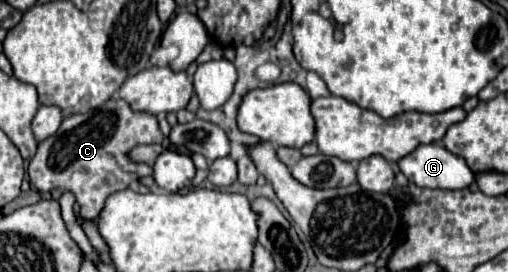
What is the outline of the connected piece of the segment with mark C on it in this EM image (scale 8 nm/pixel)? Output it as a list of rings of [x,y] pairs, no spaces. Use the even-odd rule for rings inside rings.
[[[114,96],[102,108],[66,116],[56,134],[38,142],[38,152],[28,166],[30,182],[40,192],[50,192],[54,188],[70,190],[80,204],[80,214],[92,220],[98,216],[108,196],[126,190],[132,180],[152,174],[152,166],[130,160],[128,152],[138,144],[160,144],[162,140],[164,134],[160,132],[156,116],[136,112],[122,98]]]

